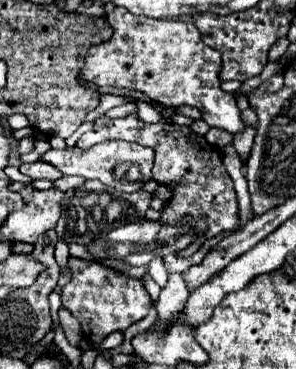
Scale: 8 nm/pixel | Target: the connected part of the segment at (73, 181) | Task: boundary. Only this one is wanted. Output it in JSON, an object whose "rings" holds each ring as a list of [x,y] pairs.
{"rings":[[[63,176],[63,178],[59,178],[57,182],[55,182],[55,186],[61,190],[61,192],[67,192],[69,188],[77,188],[79,184],[83,184],[85,182],[85,178],[81,178],[81,176]]]}

